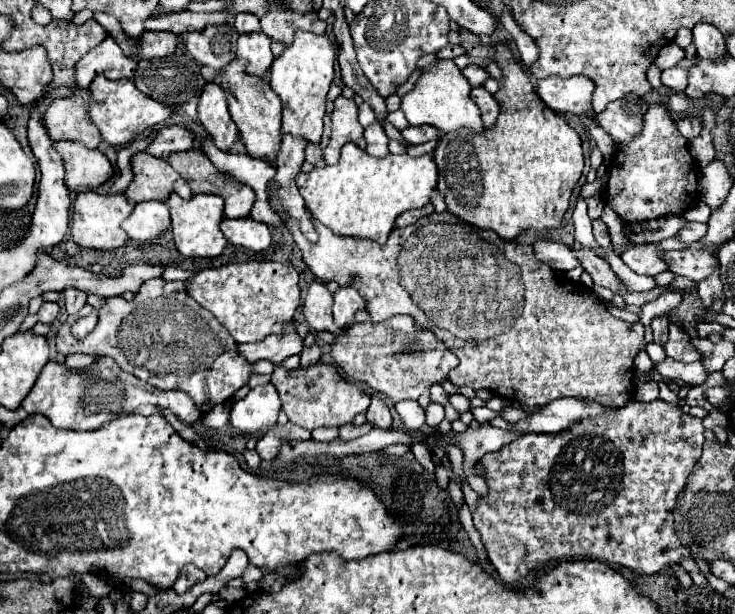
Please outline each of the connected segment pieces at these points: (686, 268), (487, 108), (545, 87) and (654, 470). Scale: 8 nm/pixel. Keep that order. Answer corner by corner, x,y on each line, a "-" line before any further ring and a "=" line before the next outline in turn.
691,245
681,251
665,251
665,263
669,263
671,273
689,277
695,283
705,279
719,265
717,257
709,255
703,249
697,249
697,245
=
477,87
471,91
471,99
479,107
485,127
493,127
497,121
497,115
499,115
499,105
497,105
495,97
489,91
485,91
483,87
=
583,75
559,79
549,77
539,81
537,93
547,107
557,113
573,113
573,115
587,115
593,117
591,95
593,95
593,81
585,79
=
633,399
625,407
609,411
609,415
599,415
599,417
589,417
589,419
577,421
569,429
565,429
557,435
523,435
495,453
485,453
479,459
479,463
483,465
489,493
487,493
487,497
479,497
477,509
473,511
473,523
475,523
475,529
481,533
481,541
487,549
489,561
495,565
499,577
505,583
515,583
515,581
527,579
533,571
537,571
547,561
575,559
575,553
587,553
587,557
597,559
597,561
605,561
607,565
623,565
623,567
629,567
637,573
647,573
647,575
657,573
667,565
679,563
681,557
689,555
689,549
685,549
681,545
681,541
675,537
673,505
677,501
677,493
685,487
685,481
687,481
693,465
701,457
703,441
705,441
705,437
703,437
701,419
695,419
695,417
683,413
681,407
669,405
661,399
655,399
651,403
639,403

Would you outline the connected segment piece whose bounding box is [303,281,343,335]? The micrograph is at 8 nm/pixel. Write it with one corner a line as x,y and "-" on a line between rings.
313,281
303,305
305,321
313,331
329,331
335,335
343,333
343,329
333,323
331,305
333,305
333,295
327,291
327,287
321,281

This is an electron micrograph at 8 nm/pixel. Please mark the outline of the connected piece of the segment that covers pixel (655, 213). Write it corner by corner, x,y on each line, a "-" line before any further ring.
651,105
645,125
633,143
617,147
611,181
607,183
607,203
627,223
641,223
665,215
681,215
697,199
697,167
687,149
687,139
679,133
665,105

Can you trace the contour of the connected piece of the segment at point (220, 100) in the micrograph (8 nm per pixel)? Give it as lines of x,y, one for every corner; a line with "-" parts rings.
207,83
203,87
197,103
197,117
221,151
229,151
229,147
239,139
239,131
227,109
225,93
217,83

